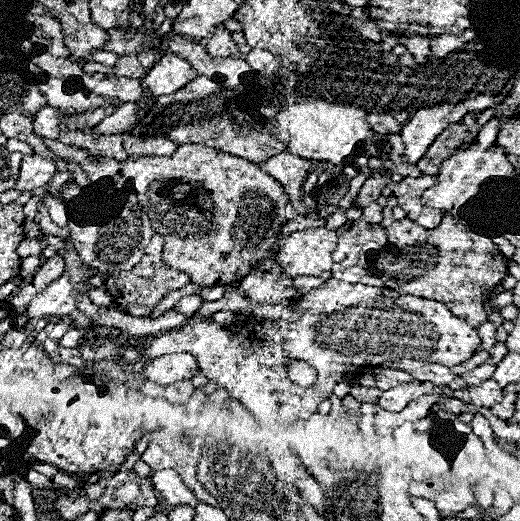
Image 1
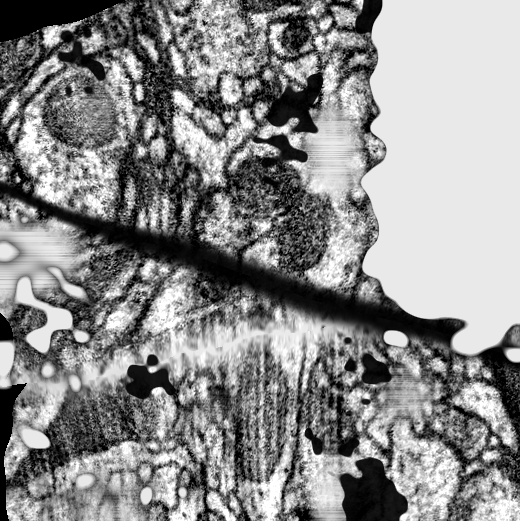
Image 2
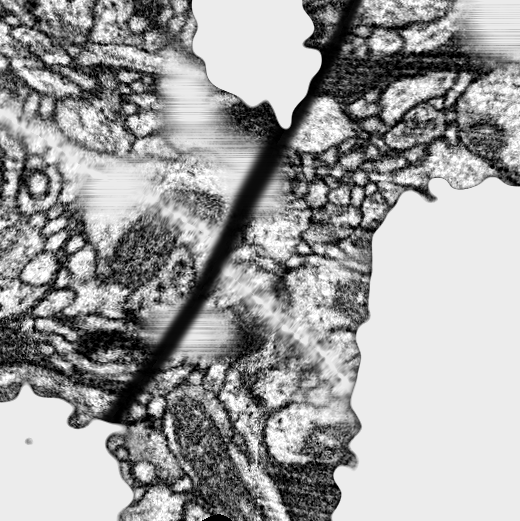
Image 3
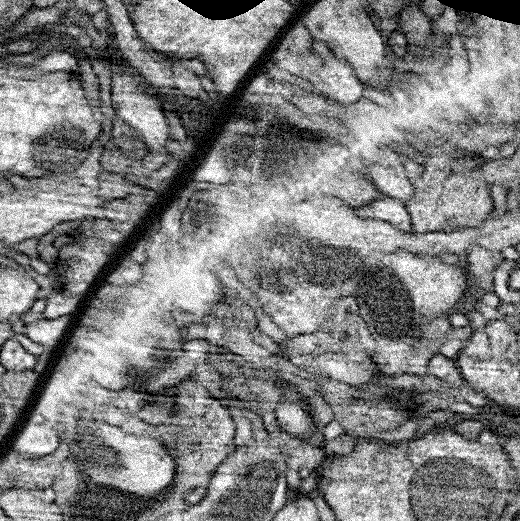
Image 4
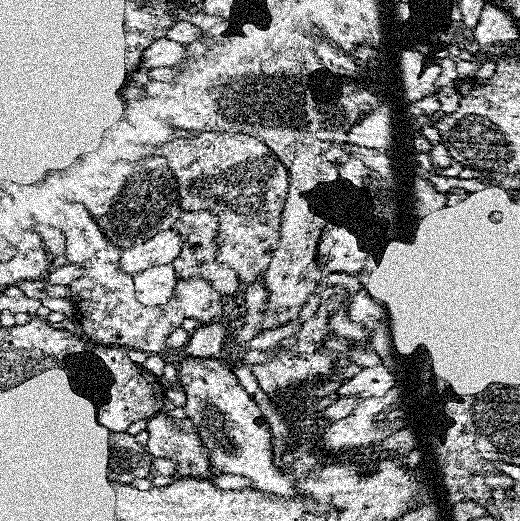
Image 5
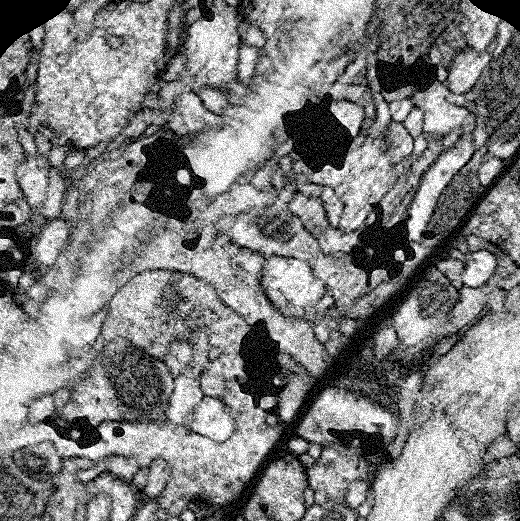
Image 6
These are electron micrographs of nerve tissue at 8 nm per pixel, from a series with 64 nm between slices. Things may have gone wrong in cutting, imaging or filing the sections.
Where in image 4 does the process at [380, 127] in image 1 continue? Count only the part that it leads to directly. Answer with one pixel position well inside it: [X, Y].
[178, 150]

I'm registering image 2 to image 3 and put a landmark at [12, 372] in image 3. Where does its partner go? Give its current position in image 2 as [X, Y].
[130, 96]

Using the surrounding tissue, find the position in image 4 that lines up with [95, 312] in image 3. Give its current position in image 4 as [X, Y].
[407, 371]

